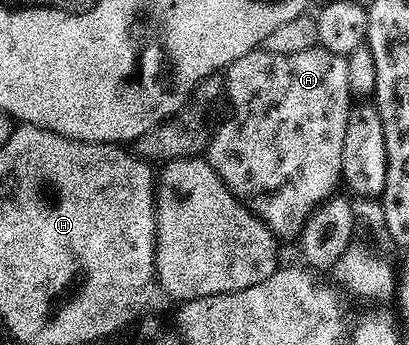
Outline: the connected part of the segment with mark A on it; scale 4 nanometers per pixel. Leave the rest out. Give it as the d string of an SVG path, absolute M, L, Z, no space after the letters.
M317 46L310 50L302 50L302 54L270 54L263 50L257 50L238 58L226 69L228 77L226 75L223 77L222 88L226 96L228 92L228 104L232 107L232 117L217 132L211 133L206 145L206 159L208 165L218 174L218 178L222 178L225 186L235 194L236 199L272 232L277 241L295 241L304 229L304 224L312 217L312 213L320 208L325 201L331 200L333 196L337 195L339 188L336 187L341 187L342 142L346 142L346 126L350 115L350 103L348 104L350 93L346 78L347 65L348 61L345 57Z

